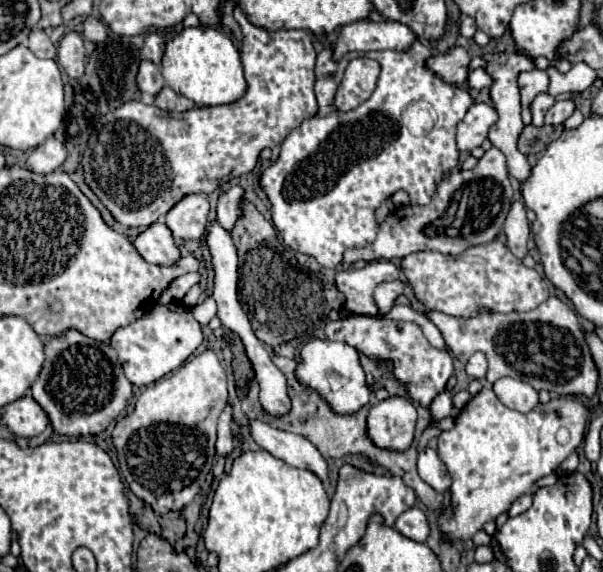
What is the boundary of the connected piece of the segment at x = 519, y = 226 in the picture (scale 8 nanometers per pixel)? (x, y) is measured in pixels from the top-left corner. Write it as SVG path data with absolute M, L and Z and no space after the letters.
M514 201L512 209L504 223L504 233L508 237L508 249L518 257L524 259L528 255L528 237L530 237L530 221L526 219L526 207L522 201Z

